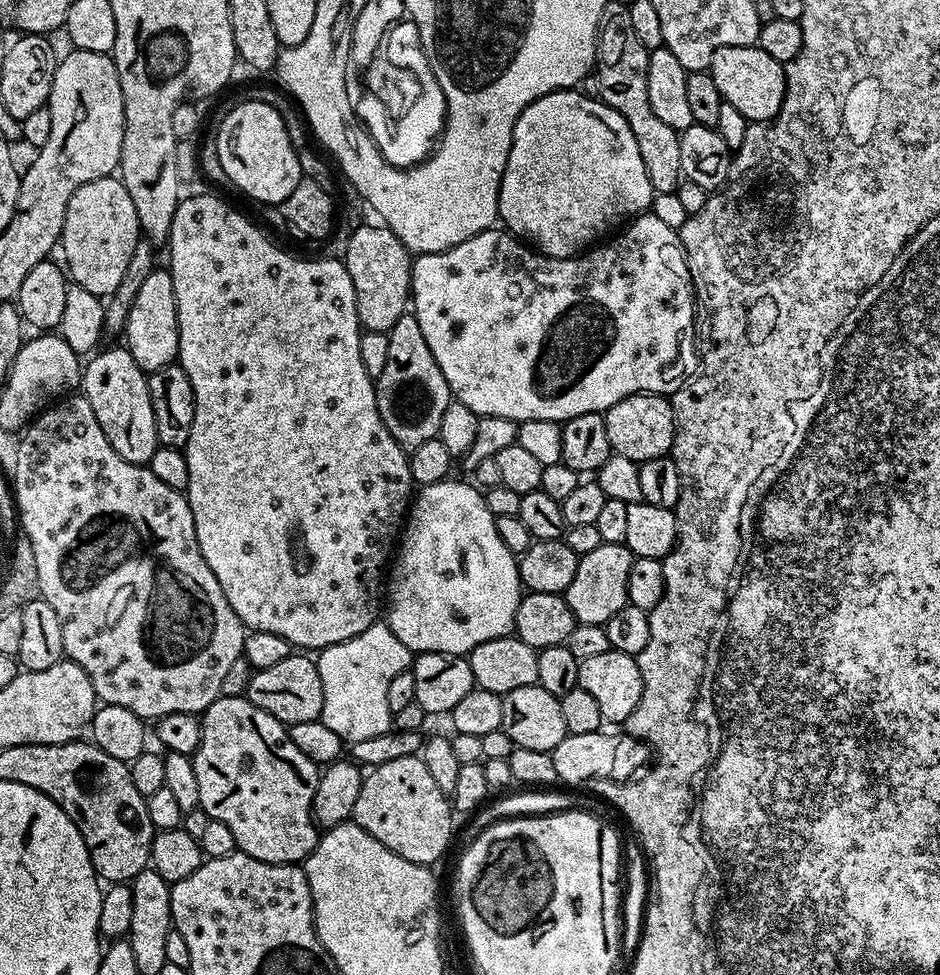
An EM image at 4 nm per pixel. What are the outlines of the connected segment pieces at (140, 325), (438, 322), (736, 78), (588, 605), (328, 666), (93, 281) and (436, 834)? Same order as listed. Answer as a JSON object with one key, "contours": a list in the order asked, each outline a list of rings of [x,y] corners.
{"contours":[[[[160,267],[146,274],[146,280],[139,287],[138,294],[134,294],[134,302],[130,306],[130,319],[123,330],[125,337],[132,336],[132,341],[127,341],[126,344],[128,352],[145,373],[156,372],[173,363],[180,351],[174,282],[171,271],[167,267]]],[[[641,214],[623,231],[616,234],[621,236],[613,235],[607,242],[589,247],[583,254],[563,258],[546,256],[539,250],[533,250],[511,232],[496,226],[489,228],[487,232],[474,234],[466,238],[466,242],[448,248],[444,252],[419,253],[413,259],[410,269],[412,273],[410,304],[414,309],[414,315],[418,318],[418,326],[422,326],[422,338],[426,338],[426,346],[430,346],[430,354],[434,354],[434,362],[438,362],[453,397],[459,403],[470,406],[470,410],[474,410],[479,417],[497,416],[517,422],[546,418],[563,422],[587,412],[605,413],[622,398],[634,396],[638,392],[671,394],[685,387],[686,381],[695,377],[698,372],[698,348],[696,352],[698,301],[692,286],[692,275],[688,273],[688,261],[684,258],[684,249],[680,247],[679,231],[675,227],[671,228],[662,217],[652,215]]],[[[756,44],[722,46],[714,54],[710,71],[714,86],[718,86],[720,91],[720,97],[750,122],[771,121],[779,112],[786,87],[784,65],[770,58],[770,54],[766,54],[766,50]]],[[[602,543],[598,546],[598,550],[590,550],[590,554],[580,557],[578,570],[574,570],[574,582],[570,582],[570,586],[562,593],[564,601],[570,606],[577,622],[605,625],[610,618],[614,618],[614,614],[618,614],[618,610],[624,608],[625,604],[628,603],[628,579],[630,578],[633,559],[632,551],[628,549],[628,545],[625,543]]],[[[384,622],[372,624],[346,642],[319,649],[315,661],[324,695],[320,719],[349,745],[362,742],[362,738],[386,734],[394,724],[394,714],[386,702],[386,689],[395,676],[409,671],[413,659],[413,652],[402,646],[398,634]]],[[[115,175],[86,182],[86,186],[78,186],[78,190],[74,190],[74,198],[70,198],[70,206],[66,206],[62,249],[64,248],[63,263],[66,265],[67,275],[74,281],[75,287],[90,290],[90,294],[101,298],[112,296],[114,290],[122,286],[126,266],[134,254],[134,246],[140,239],[142,233],[138,222],[138,210],[134,210],[134,202],[130,194],[126,194],[126,186]]],[[[419,755],[394,758],[394,762],[386,762],[371,769],[365,775],[362,791],[358,793],[358,802],[352,811],[354,823],[362,826],[362,830],[366,830],[374,838],[378,838],[382,846],[394,850],[394,854],[410,862],[425,866],[435,865],[435,860],[443,858],[444,851],[452,840],[452,816],[454,817],[454,809],[449,797],[438,788],[438,783],[434,782],[433,775]]]]}

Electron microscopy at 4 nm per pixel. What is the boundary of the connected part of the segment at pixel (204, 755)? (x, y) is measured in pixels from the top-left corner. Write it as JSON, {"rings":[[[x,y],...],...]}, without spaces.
{"rings":[[[221,698],[202,714],[200,745],[191,757],[194,778],[198,778],[198,798],[210,820],[226,822],[234,833],[236,847],[250,858],[271,864],[299,865],[316,848],[321,833],[312,818],[314,790],[320,781],[321,769],[288,737],[288,728],[266,710],[253,708],[246,698]]]}

